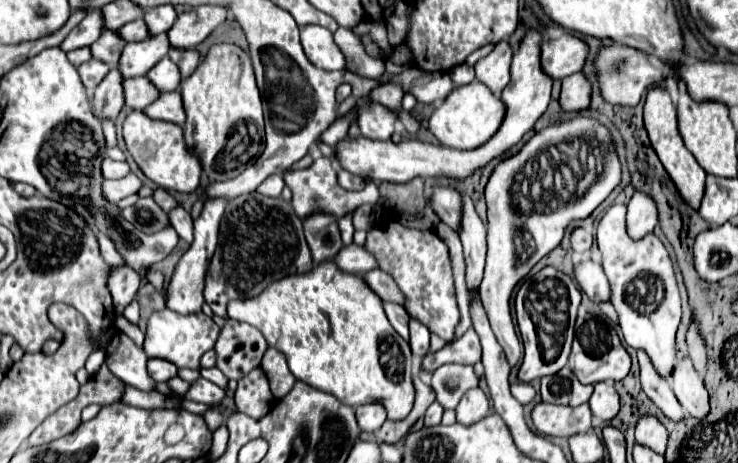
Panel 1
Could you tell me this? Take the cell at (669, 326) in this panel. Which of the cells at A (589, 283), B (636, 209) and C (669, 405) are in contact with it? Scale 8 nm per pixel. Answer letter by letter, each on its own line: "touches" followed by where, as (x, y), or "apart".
A: touches (606, 279)
B: touches (627, 231)
C: touches (652, 362)

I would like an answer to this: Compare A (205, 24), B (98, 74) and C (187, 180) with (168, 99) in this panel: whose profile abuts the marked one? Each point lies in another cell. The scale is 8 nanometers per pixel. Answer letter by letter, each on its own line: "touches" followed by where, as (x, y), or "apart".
A: apart
B: apart
C: touches (161, 119)

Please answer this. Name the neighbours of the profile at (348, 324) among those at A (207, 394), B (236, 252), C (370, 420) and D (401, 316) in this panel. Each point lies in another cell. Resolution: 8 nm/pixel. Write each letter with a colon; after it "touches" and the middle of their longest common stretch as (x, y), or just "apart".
A: apart
B: touches (264, 288)
C: touches (373, 403)
D: touches (391, 325)

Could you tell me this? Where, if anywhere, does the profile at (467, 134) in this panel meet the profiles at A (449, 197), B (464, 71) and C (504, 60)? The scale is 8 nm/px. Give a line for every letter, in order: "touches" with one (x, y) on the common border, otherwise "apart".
A: apart
B: touches (465, 83)
C: touches (488, 88)

